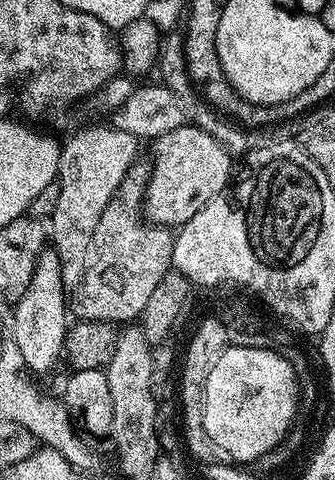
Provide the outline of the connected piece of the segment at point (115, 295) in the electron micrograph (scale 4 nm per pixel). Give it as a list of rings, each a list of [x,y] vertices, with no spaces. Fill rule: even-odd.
[[[135,160],[128,167],[126,177],[120,183],[116,195],[104,207],[104,215],[100,215],[100,223],[96,223],[96,231],[92,231],[92,239],[88,247],[86,270],[80,283],[72,293],[72,313],[78,321],[111,321],[113,323],[130,323],[133,319],[141,318],[144,306],[148,303],[152,291],[156,291],[156,283],[164,279],[166,273],[172,269],[172,251],[174,239],[169,228],[151,225],[140,212],[142,201],[146,197],[146,188],[150,178],[151,166]]]

